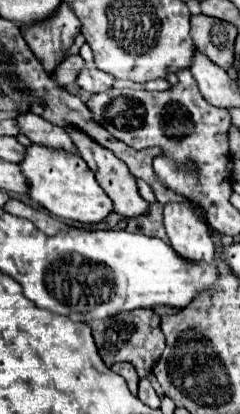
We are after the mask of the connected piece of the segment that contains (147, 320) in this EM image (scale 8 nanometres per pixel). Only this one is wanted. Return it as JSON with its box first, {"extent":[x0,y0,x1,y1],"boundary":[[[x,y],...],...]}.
{"extent":[88,308,164,378],"boundary":[[[136,308],[134,312],[122,312],[106,320],[92,320],[88,324],[92,328],[96,346],[106,366],[112,366],[114,362],[130,362],[136,368],[140,378],[150,374],[154,362],[160,358],[164,350],[164,334],[160,330],[160,316],[152,308]]]}

